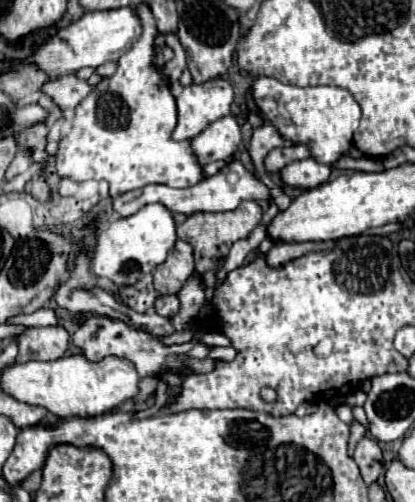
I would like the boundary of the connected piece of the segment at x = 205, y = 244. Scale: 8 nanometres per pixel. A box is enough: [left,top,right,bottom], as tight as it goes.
[176,201,262,275]

